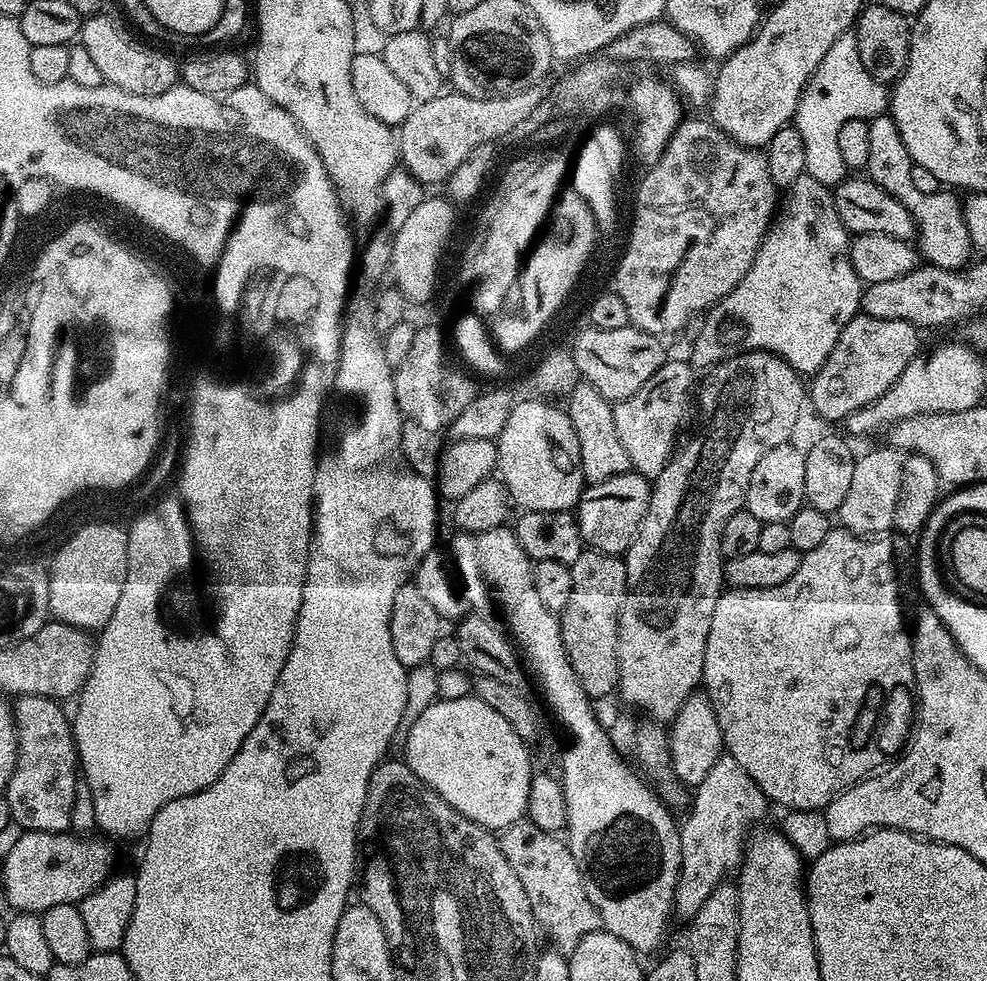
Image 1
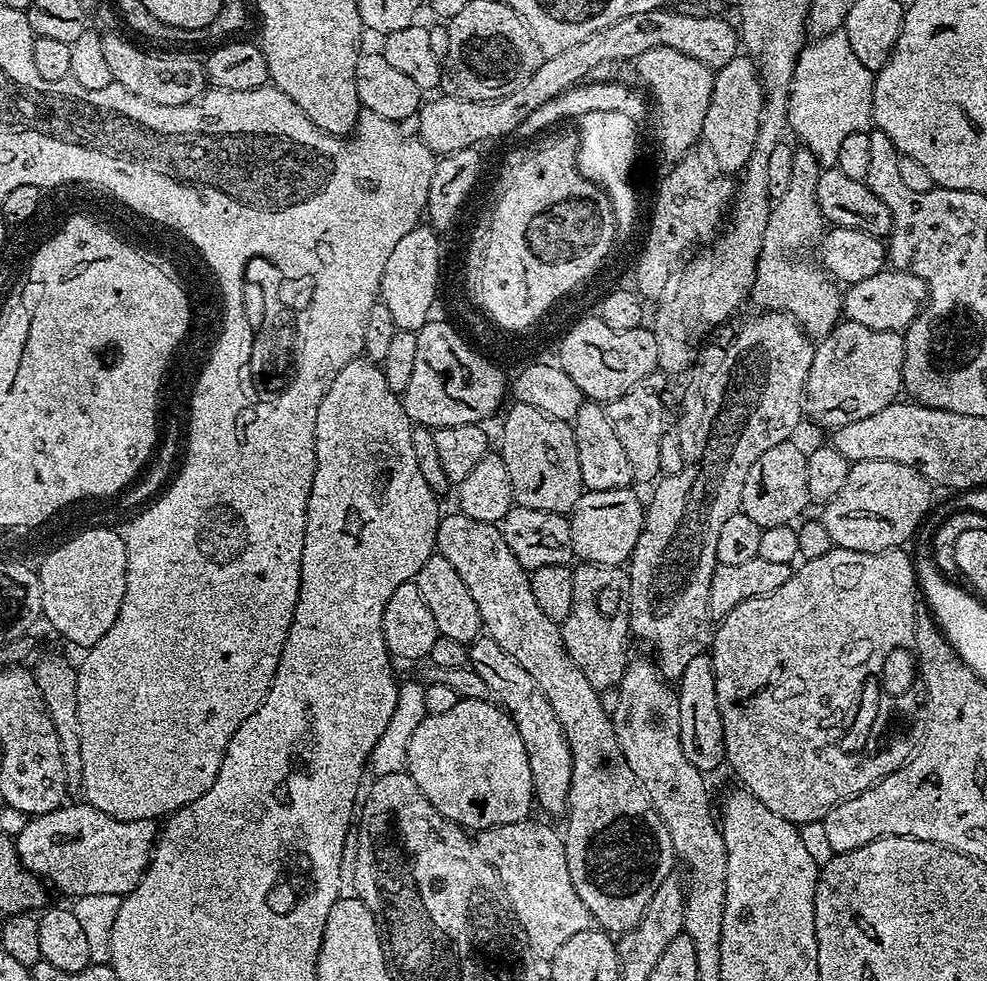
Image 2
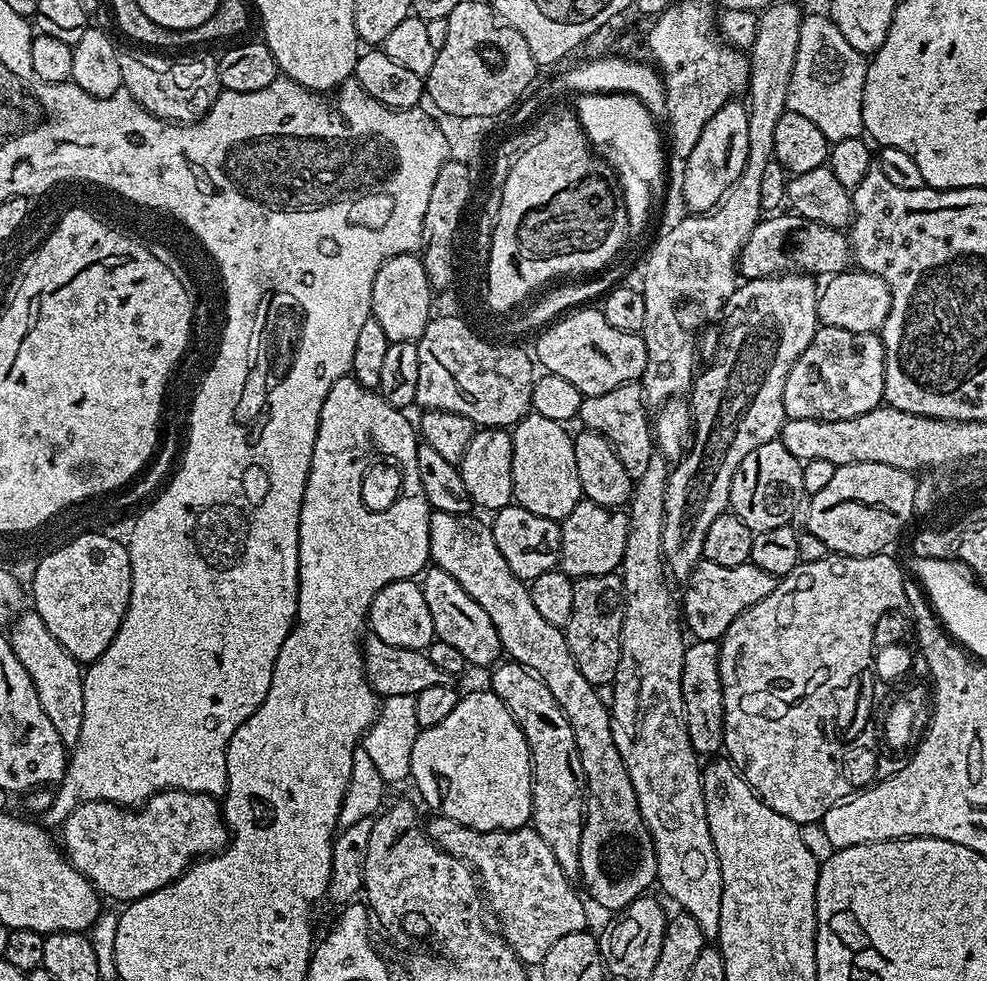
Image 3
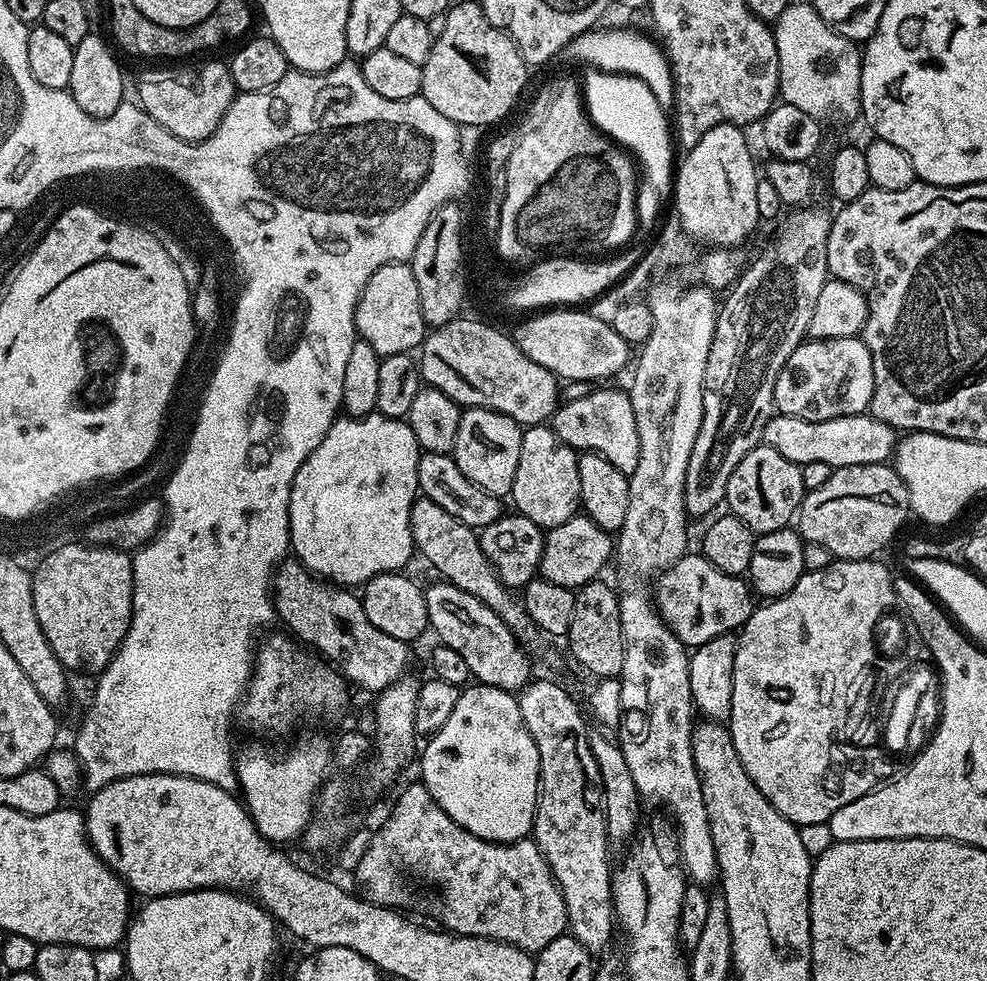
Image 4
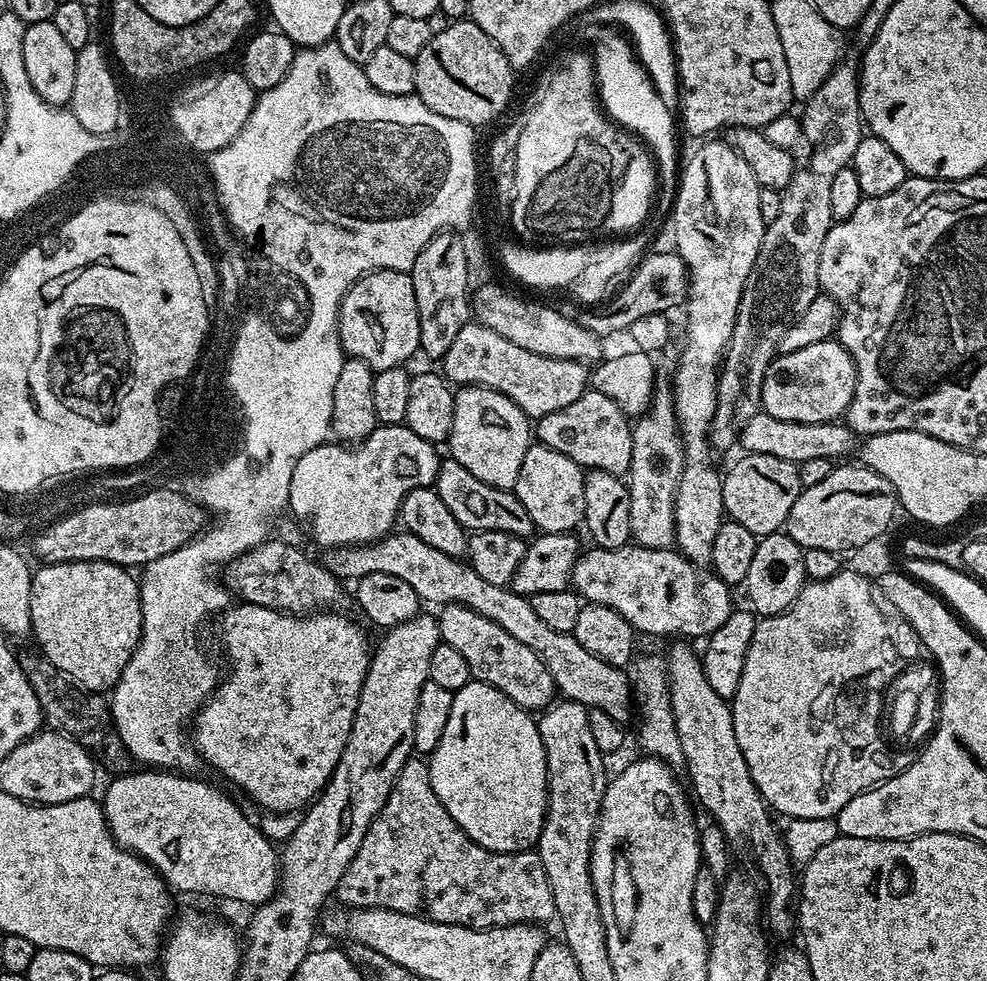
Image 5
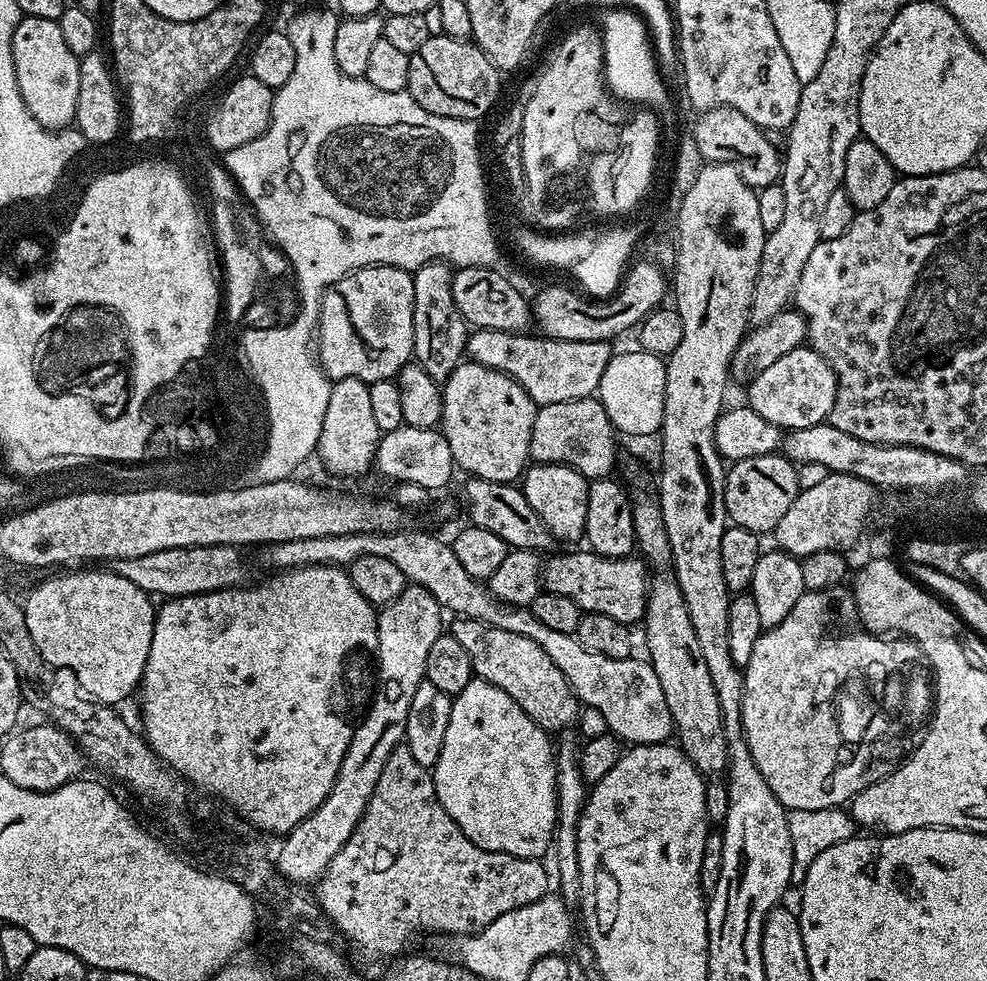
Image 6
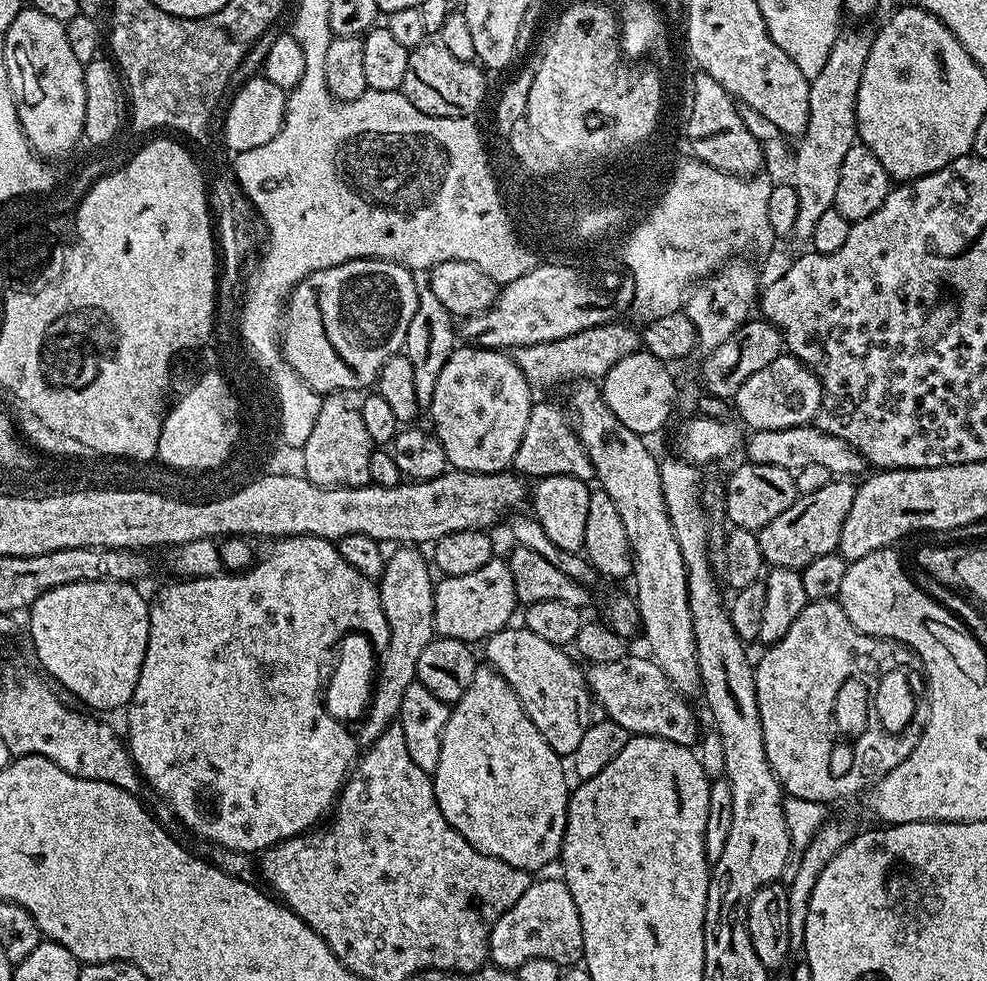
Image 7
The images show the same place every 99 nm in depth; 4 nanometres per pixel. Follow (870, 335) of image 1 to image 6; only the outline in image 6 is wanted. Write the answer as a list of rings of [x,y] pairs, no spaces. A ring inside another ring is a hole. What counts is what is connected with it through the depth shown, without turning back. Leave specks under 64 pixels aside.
[[[810,346],[790,350],[778,358],[768,369],[762,370],[747,385],[747,407],[753,408],[766,422],[774,422],[781,430],[805,428],[827,421],[836,397],[836,375],[834,370]]]

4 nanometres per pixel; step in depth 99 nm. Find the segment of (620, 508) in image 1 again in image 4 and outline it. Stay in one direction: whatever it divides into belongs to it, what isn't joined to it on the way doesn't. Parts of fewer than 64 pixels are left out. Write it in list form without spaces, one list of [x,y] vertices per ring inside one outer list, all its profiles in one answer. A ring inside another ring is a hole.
[[[577,514],[562,522],[562,526],[547,529],[539,575],[557,586],[575,590],[597,579],[613,556],[614,540],[610,533],[602,530],[602,526],[598,526],[590,517]]]

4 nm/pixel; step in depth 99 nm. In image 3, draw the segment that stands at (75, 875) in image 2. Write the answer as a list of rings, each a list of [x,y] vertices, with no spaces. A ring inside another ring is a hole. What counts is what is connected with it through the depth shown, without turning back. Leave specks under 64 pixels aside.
[[[186,790],[159,792],[135,810],[105,800],[86,802],[64,819],[58,836],[69,864],[73,864],[91,882],[97,893],[101,897],[109,896],[112,900],[124,900],[123,902],[148,896],[154,890],[174,883],[198,858],[215,856],[216,853],[224,851],[230,839],[228,825],[224,823],[221,801],[214,796]]]

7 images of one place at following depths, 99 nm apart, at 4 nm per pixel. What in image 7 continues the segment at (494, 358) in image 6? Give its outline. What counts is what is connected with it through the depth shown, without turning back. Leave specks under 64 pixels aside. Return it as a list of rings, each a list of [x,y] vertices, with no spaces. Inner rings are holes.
[[[613,322],[594,326],[590,330],[570,334],[561,340],[515,349],[516,365],[522,370],[522,374],[528,379],[529,384],[537,389],[548,388],[551,384],[560,384],[563,380],[572,380],[571,382],[599,381],[622,358],[641,351],[641,333],[637,329],[635,332],[628,324],[620,323]]]

